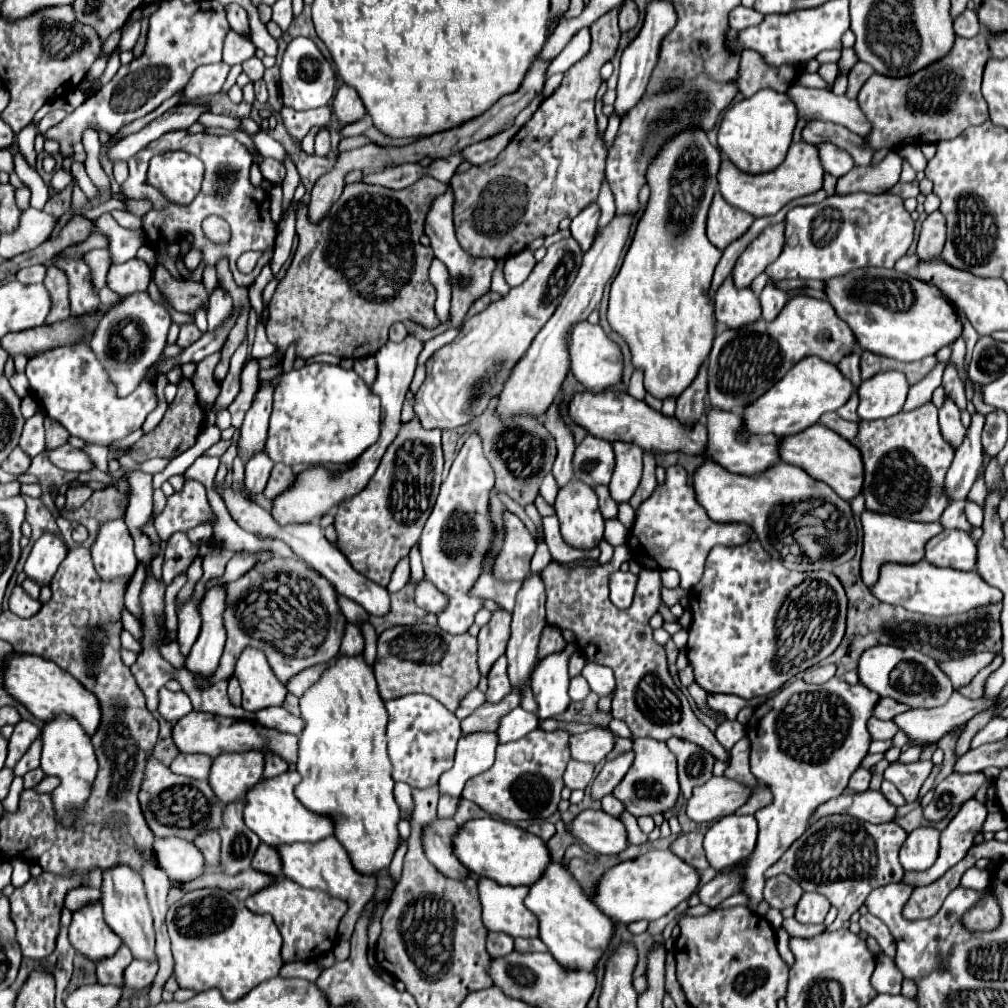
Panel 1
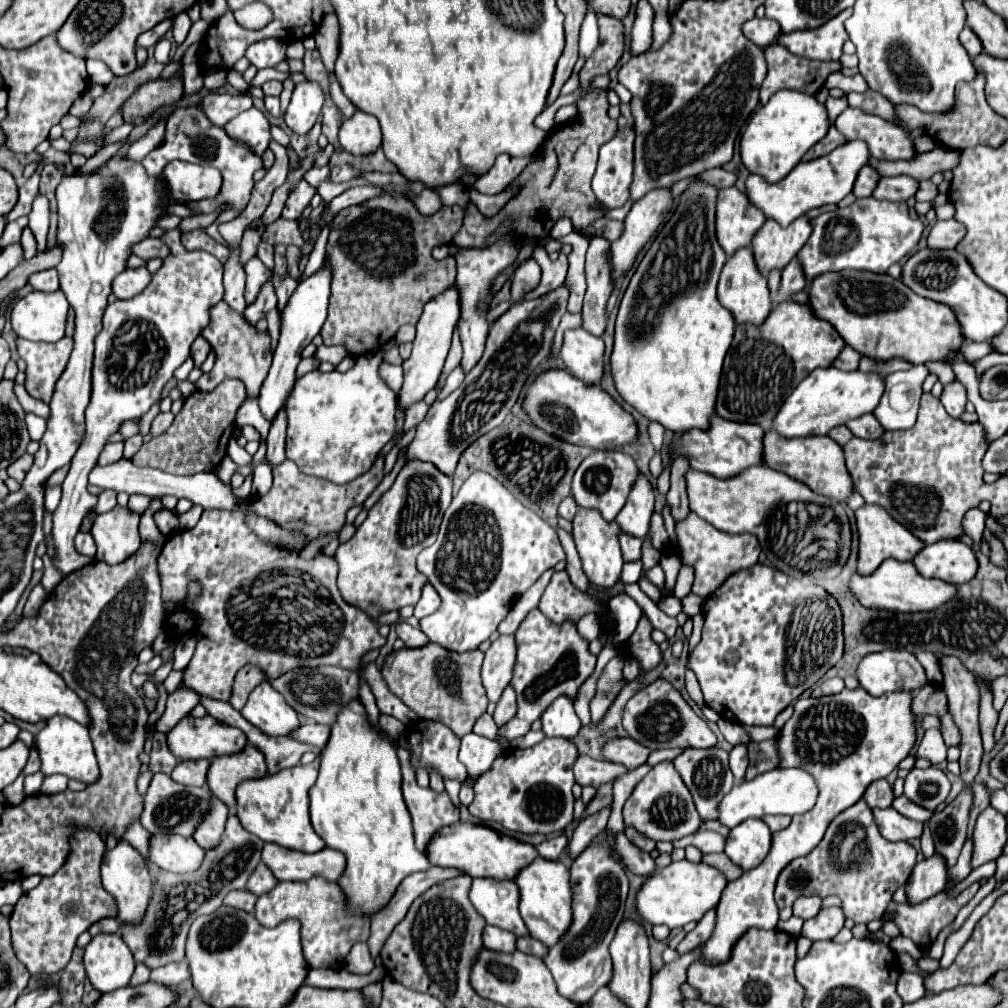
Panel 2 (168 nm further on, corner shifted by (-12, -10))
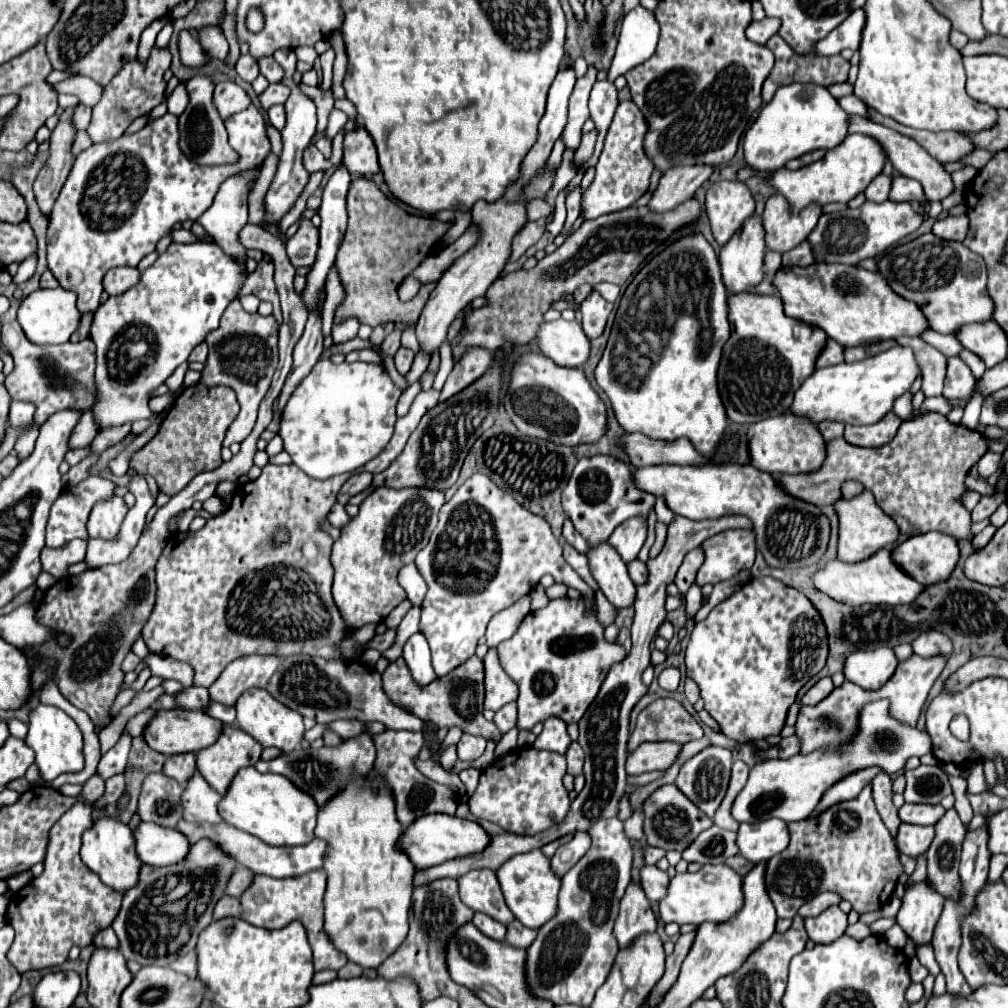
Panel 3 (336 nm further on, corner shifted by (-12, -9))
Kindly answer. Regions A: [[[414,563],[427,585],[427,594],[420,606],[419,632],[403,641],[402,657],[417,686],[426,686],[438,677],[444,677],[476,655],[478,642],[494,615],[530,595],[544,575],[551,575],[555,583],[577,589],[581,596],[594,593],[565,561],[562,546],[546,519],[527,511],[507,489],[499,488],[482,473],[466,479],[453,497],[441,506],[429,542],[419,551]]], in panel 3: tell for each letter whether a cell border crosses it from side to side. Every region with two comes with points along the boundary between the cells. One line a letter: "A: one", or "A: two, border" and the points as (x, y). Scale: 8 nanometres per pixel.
A: two, border (419, 632), (429, 647), (431, 666), (437, 678)

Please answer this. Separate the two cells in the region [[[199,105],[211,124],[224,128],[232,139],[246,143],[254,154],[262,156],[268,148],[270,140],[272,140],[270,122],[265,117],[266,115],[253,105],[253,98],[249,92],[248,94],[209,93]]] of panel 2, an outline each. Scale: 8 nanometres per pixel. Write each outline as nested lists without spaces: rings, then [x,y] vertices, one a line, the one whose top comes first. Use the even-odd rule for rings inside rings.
[[[249,92],[248,94],[209,93],[199,105],[211,124],[221,128],[224,128],[240,112],[254,106]]]
[[[253,106],[231,119],[224,126],[225,132],[232,139],[246,143],[254,154],[262,156],[272,140],[270,122],[265,116],[263,112]]]

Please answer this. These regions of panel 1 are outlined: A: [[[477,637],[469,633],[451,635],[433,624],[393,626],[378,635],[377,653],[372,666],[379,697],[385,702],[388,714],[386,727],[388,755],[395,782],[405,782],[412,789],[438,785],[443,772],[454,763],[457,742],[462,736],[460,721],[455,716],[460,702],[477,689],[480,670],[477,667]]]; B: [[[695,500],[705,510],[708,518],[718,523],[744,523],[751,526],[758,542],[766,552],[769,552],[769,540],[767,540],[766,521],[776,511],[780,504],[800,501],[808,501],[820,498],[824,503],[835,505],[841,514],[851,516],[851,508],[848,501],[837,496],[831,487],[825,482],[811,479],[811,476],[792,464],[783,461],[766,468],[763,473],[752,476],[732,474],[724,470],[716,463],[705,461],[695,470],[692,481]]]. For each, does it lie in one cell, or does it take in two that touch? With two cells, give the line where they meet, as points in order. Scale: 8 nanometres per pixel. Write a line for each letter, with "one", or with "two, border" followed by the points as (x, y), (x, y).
A: two, border (385, 702), (394, 697), (420, 692), (432, 696), (453, 713)
B: one

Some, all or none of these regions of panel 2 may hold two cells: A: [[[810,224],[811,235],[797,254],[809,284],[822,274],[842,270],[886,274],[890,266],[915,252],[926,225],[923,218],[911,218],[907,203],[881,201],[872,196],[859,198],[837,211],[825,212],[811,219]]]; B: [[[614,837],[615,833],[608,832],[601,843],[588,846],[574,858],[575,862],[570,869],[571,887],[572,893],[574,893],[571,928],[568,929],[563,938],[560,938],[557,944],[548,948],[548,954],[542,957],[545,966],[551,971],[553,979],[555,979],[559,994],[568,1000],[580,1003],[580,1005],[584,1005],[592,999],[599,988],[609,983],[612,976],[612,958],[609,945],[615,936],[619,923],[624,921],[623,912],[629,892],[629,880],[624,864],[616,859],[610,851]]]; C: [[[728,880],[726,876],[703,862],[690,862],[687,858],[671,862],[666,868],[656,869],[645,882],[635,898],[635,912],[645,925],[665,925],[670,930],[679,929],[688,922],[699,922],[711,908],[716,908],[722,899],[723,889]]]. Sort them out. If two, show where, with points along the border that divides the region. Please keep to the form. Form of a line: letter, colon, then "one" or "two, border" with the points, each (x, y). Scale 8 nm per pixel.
A: one
B: one
C: one

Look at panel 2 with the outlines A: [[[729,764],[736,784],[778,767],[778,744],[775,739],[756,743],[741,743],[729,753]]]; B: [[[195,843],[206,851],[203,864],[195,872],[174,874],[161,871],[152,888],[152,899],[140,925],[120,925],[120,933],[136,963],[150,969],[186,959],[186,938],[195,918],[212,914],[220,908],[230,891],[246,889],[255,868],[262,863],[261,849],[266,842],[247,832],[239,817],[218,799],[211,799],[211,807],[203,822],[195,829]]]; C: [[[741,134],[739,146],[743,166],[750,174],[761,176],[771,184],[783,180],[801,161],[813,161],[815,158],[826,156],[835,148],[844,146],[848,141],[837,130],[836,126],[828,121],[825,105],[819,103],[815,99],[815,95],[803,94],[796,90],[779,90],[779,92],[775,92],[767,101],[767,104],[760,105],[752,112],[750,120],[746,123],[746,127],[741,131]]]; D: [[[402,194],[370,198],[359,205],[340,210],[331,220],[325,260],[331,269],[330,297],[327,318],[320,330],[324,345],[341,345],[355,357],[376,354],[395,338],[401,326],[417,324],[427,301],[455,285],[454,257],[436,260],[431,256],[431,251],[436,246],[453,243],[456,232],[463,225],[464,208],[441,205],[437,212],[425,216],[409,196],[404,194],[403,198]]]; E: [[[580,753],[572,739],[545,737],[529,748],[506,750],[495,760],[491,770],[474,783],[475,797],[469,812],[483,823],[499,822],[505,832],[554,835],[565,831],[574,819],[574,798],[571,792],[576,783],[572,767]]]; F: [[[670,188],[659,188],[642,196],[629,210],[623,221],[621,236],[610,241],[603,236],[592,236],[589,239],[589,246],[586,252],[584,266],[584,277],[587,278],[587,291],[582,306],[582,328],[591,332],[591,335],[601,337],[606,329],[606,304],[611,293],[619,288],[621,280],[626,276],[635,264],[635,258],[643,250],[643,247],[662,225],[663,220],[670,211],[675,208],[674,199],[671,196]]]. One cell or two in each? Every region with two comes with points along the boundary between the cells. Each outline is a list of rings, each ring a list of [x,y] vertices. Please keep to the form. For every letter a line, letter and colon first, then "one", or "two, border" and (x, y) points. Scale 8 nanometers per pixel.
A: two, border (748, 743), (748, 763), (743, 774), (744, 780)
B: two, border (230, 812), (227, 815), (219, 842), (215, 847), (209, 848), (206, 851)
C: two, border (831, 124), (818, 142), (802, 156), (802, 160)
D: one
E: one
F: two, border (610, 241), (609, 266), (611, 268), (609, 280), (616, 288)

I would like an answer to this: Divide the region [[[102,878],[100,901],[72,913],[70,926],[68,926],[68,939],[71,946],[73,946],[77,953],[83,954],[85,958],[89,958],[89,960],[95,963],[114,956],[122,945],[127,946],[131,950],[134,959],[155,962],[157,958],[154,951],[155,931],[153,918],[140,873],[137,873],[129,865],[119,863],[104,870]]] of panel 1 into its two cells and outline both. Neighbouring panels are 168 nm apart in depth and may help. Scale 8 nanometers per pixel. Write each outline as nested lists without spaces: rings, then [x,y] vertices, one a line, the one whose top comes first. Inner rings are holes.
[[[119,863],[104,870],[102,878],[100,904],[106,924],[121,938],[122,945],[131,950],[134,959],[155,962],[153,918],[140,873],[129,865]]]
[[[100,901],[72,913],[68,939],[77,953],[95,963],[114,956],[122,946],[121,938],[104,920]]]

